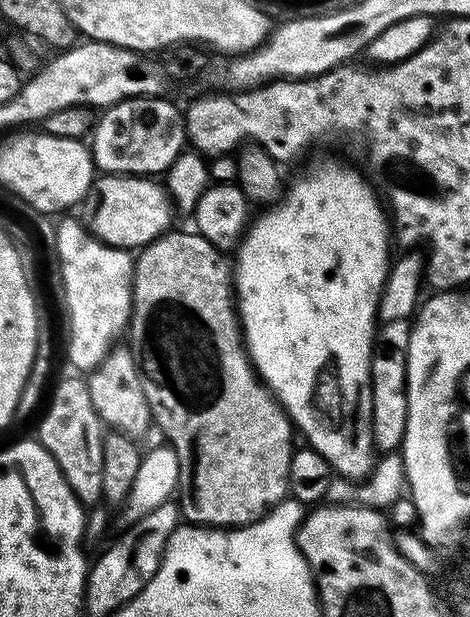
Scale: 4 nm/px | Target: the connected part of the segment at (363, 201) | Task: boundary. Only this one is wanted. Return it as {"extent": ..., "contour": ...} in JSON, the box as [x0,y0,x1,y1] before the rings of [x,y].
{"extent":[234,162,390,482],"contour":[[[324,162],[313,168],[312,172],[304,172],[296,181],[285,187],[281,197],[275,204],[265,207],[260,217],[249,223],[238,247],[235,249],[234,260],[234,297],[238,311],[240,327],[248,359],[252,361],[256,375],[267,384],[276,401],[284,407],[289,420],[305,436],[307,443],[332,468],[337,477],[344,477],[353,482],[363,481],[372,476],[378,449],[372,443],[372,402],[369,399],[372,375],[370,362],[374,351],[372,339],[376,336],[378,325],[378,309],[380,295],[384,293],[384,283],[388,280],[390,259],[388,260],[388,236],[390,240],[390,216],[371,183],[355,167],[347,168],[344,164]]]}

